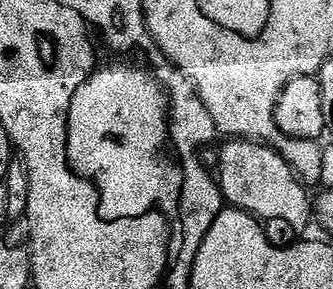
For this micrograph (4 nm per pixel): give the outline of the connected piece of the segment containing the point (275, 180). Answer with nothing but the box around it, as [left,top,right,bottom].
[217,141,313,225]

